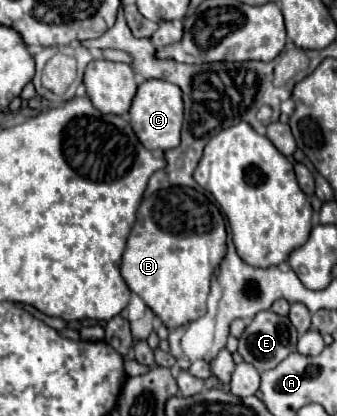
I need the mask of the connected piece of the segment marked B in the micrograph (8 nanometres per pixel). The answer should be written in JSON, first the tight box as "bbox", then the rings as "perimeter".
{"bbox":[121,187,225,329],"perimeter":[[[191,187],[163,189],[143,199],[139,207],[123,253],[121,275],[167,329],[177,329],[205,315],[209,285],[225,257],[225,247],[225,221],[215,203]]]}

